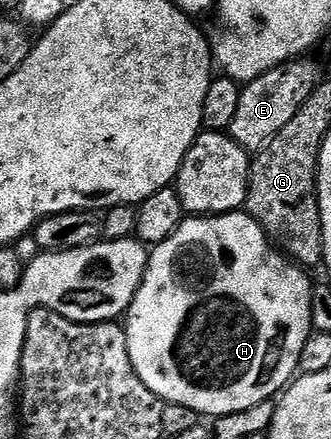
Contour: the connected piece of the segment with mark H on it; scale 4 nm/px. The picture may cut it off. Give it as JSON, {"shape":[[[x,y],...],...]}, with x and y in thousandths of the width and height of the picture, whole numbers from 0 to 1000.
{"shape":[[[743,483],[556,494],[535,528],[523,528],[511,547],[474,556],[447,576],[426,656],[378,718],[390,820],[402,820],[414,856],[426,856],[432,872],[492,909],[495,918],[559,923],[604,948],[628,943],[628,954],[637,957],[692,948],[704,938],[740,938],[740,929],[764,929],[764,920],[822,913],[894,859],[909,793],[921,793],[921,774],[934,774],[946,756],[934,711],[946,642],[943,636],[927,636],[927,624],[931,617],[918,608],[882,597],[864,579],[834,567],[807,531],[776,510],[776,501],[764,501]]]}

